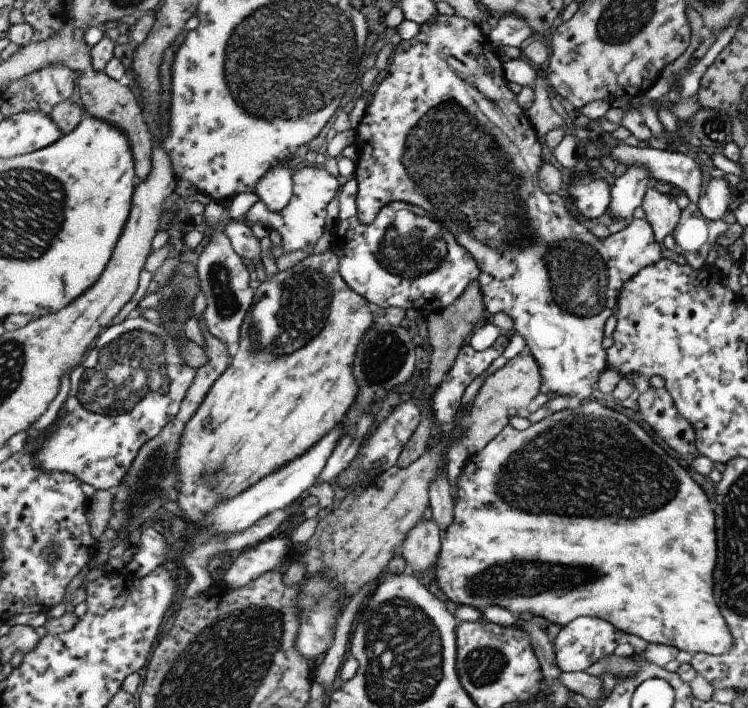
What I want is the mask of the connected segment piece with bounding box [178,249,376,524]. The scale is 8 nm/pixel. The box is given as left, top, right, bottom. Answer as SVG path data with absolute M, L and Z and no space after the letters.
M332 249L310 255L266 284L262 286L264 296L260 304L252 308L247 316L248 323L243 325L234 362L212 388L184 432L178 504L186 516L184 520L192 524L202 522L208 512L224 500L242 496L252 486L260 484L260 480L280 472L280 468L300 456L306 456L346 420L360 396L362 385L356 378L356 356L360 344L374 328L375 306L348 284L341 271L340 256Z

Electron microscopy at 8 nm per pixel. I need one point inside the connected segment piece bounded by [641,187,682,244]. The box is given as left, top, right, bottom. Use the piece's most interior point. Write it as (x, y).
(662, 212)

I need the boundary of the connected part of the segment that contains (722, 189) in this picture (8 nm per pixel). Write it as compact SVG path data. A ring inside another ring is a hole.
M725 176L711 178L706 190L704 190L704 194L698 196L696 203L704 218L718 220L728 211L731 195L731 188Z

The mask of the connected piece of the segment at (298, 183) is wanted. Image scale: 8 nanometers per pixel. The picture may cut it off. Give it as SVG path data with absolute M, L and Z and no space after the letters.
M318 164L307 165L294 174L295 194L292 202L284 207L284 210L272 212L261 201L254 204L246 217L254 220L269 230L275 230L282 236L283 250L294 252L294 250L310 250L324 240L324 234L328 232L328 208L332 208L332 200L344 192L344 180L338 180L338 176L330 174Z

